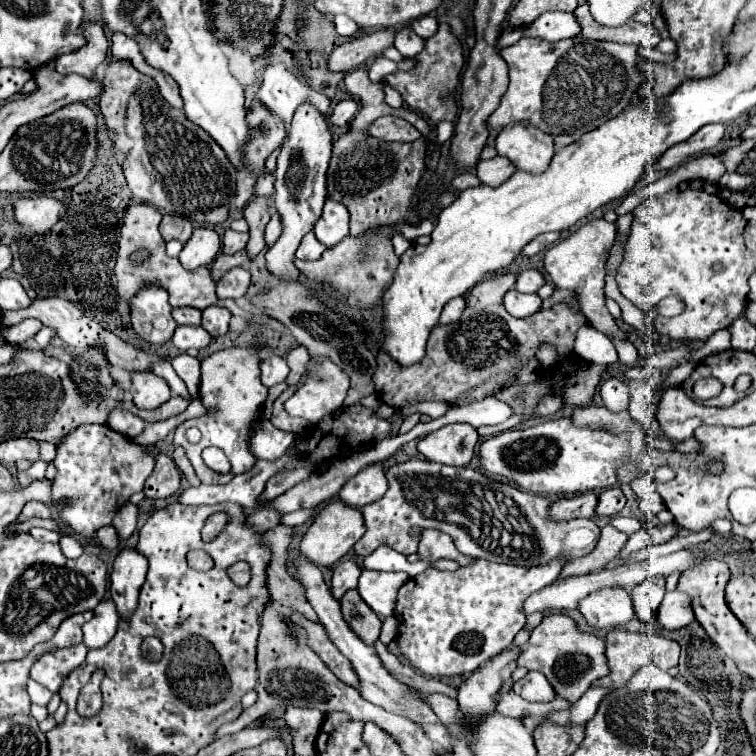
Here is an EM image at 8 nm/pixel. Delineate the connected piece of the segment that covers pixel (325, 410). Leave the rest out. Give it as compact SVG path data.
M311 356L307 362L307 378L297 388L297 392L285 402L285 410L289 416L301 416L311 422L321 422L327 414L343 406L347 390L349 390L349 376L341 366L333 364L329 358L319 360L317 356Z

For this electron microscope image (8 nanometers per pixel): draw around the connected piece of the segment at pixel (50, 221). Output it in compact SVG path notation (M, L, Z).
M29 198L29 200L15 200L15 220L33 232L45 232L51 228L61 214L65 212L65 204L55 198Z

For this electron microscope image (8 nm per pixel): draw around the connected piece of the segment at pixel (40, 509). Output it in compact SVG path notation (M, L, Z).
M27 502L25 508L23 508L23 512L21 512L21 516L19 516L19 520L21 520L21 518L27 520L27 518L39 516L39 514L51 514L49 506L45 506L43 502Z

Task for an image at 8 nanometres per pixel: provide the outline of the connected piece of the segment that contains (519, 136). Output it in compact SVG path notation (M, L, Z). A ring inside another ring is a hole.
M511 124L495 138L499 156L509 158L517 170L541 174L553 158L553 138L527 124Z

